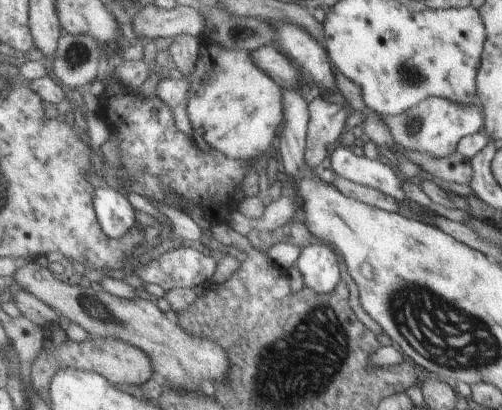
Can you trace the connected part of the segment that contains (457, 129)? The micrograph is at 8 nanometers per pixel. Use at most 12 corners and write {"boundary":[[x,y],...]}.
{"boundary":[[425,98],[384,115],[396,142],[440,158],[483,126],[478,103]]}

